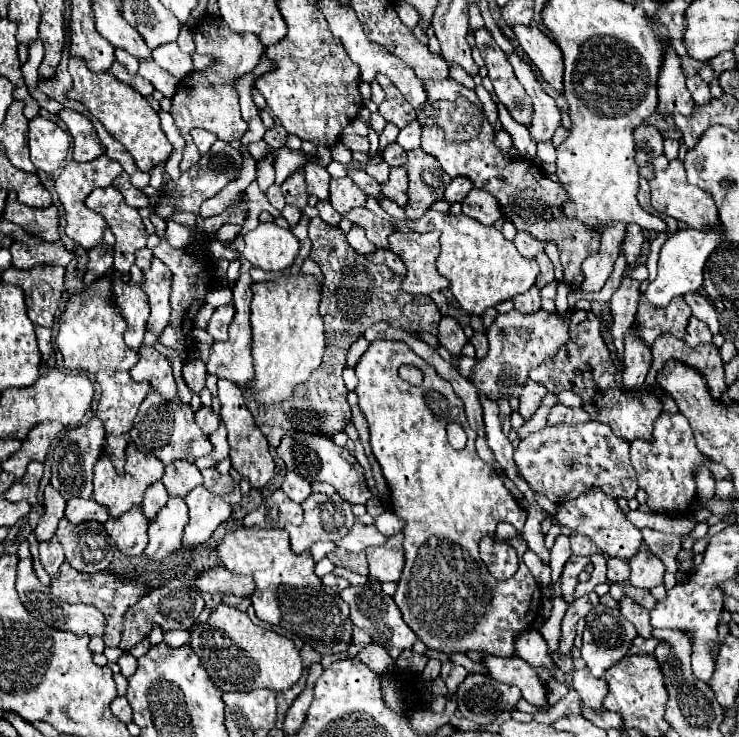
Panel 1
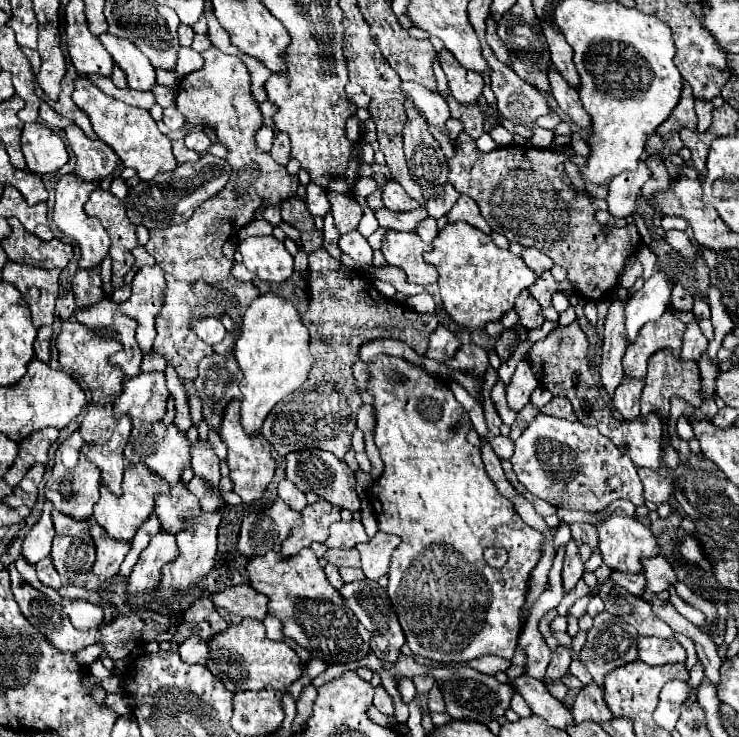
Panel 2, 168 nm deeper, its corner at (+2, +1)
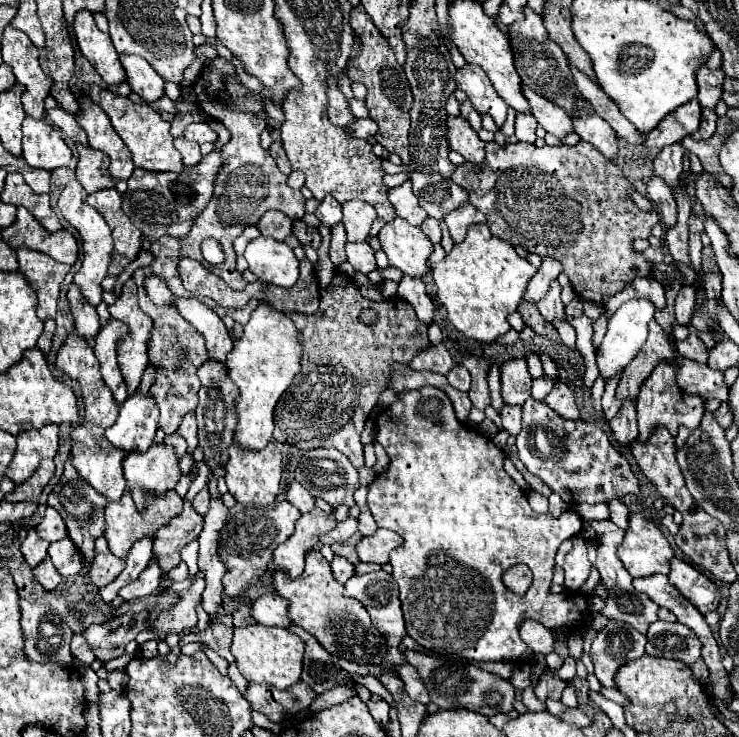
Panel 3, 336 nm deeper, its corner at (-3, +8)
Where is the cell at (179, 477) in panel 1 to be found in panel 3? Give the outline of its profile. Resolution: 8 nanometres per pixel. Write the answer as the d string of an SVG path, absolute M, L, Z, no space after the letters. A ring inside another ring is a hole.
M184 500L182 514L178 514L178 518L172 518L170 526L162 526L162 530L158 530L154 536L154 556L158 558L164 572L180 564L182 546L198 538L202 524L202 516L194 510L192 502Z

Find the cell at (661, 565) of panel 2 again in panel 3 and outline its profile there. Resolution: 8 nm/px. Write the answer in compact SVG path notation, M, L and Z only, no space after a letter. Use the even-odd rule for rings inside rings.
M670 558L670 586L674 586L686 600L690 600L702 614L708 614L718 608L720 592L718 588L696 568L686 564L682 558Z

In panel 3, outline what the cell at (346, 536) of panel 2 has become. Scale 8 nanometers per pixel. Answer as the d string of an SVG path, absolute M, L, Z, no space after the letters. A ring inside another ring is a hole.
M350 516L350 518L346 518L346 520L338 522L338 526L336 526L332 532L320 536L320 542L324 542L324 544L344 542L344 540L348 540L354 532L358 532L358 518L352 518L352 516Z

